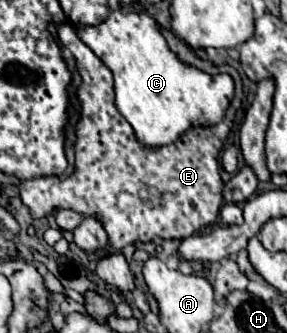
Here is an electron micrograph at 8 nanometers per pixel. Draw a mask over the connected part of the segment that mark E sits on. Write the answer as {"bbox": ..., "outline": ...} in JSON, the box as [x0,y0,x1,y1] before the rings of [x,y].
{"bbox":[20,23,236,251],"outline":[[[72,23],[58,27],[58,41],[72,51],[82,77],[76,91],[82,105],[80,119],[74,127],[76,171],[63,181],[58,176],[48,176],[20,183],[20,199],[30,209],[30,215],[42,219],[58,209],[92,215],[104,225],[114,251],[154,239],[184,239],[216,223],[224,187],[216,157],[228,137],[236,105],[216,125],[190,127],[174,143],[156,151],[146,149],[132,135],[128,121],[116,111],[112,71],[82,43]]]}

